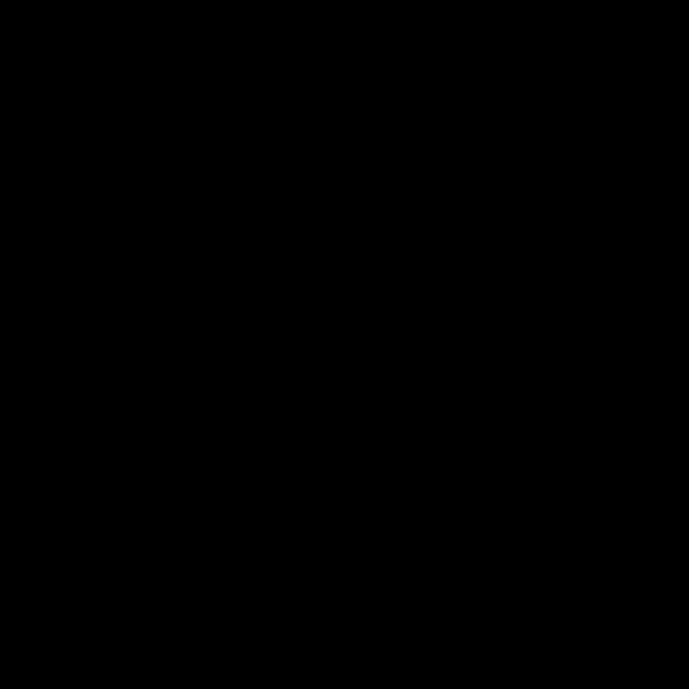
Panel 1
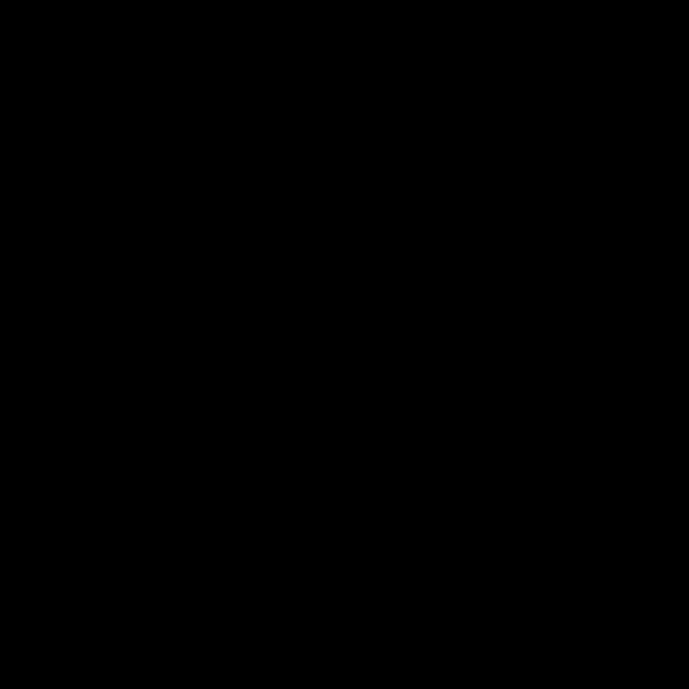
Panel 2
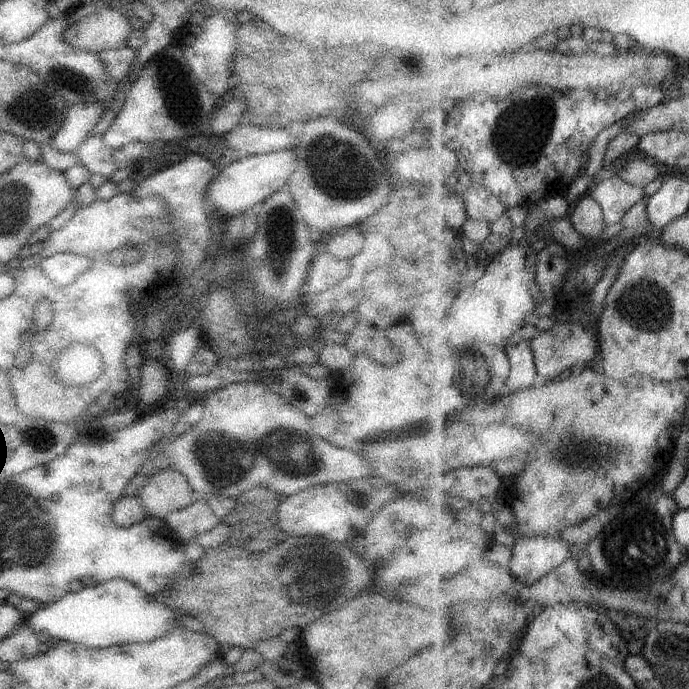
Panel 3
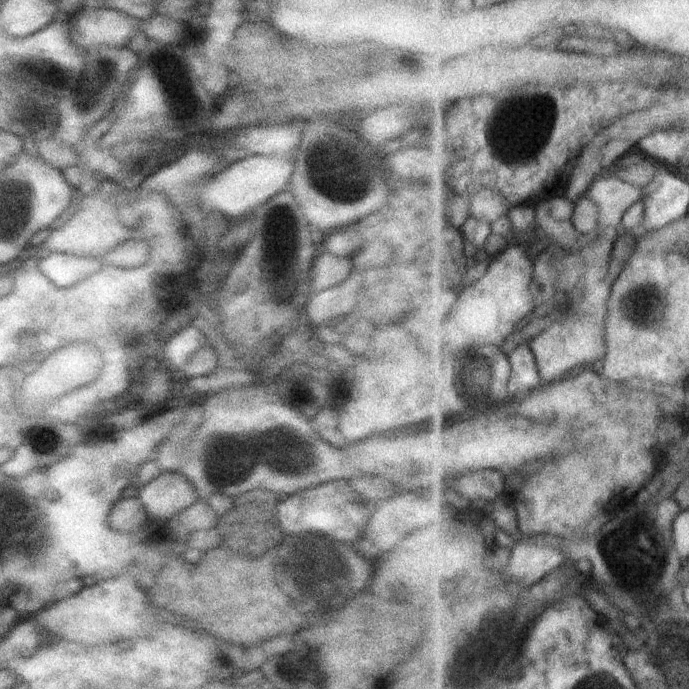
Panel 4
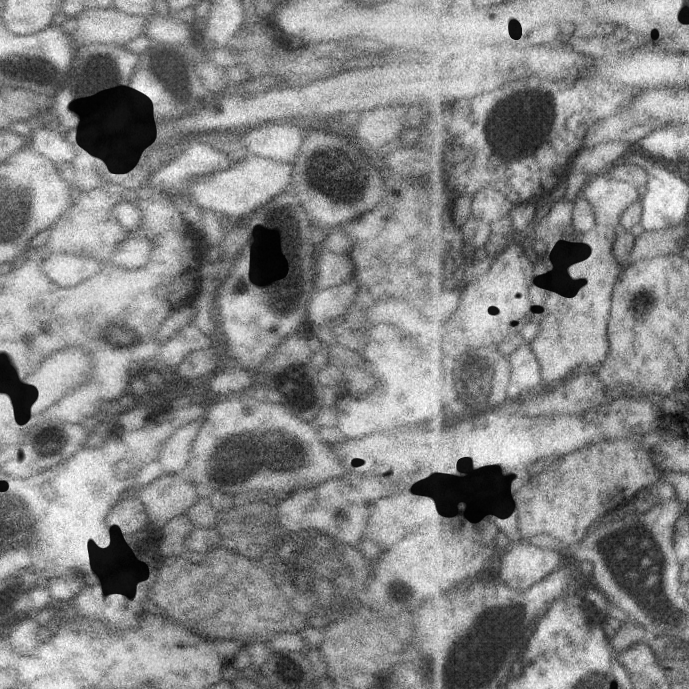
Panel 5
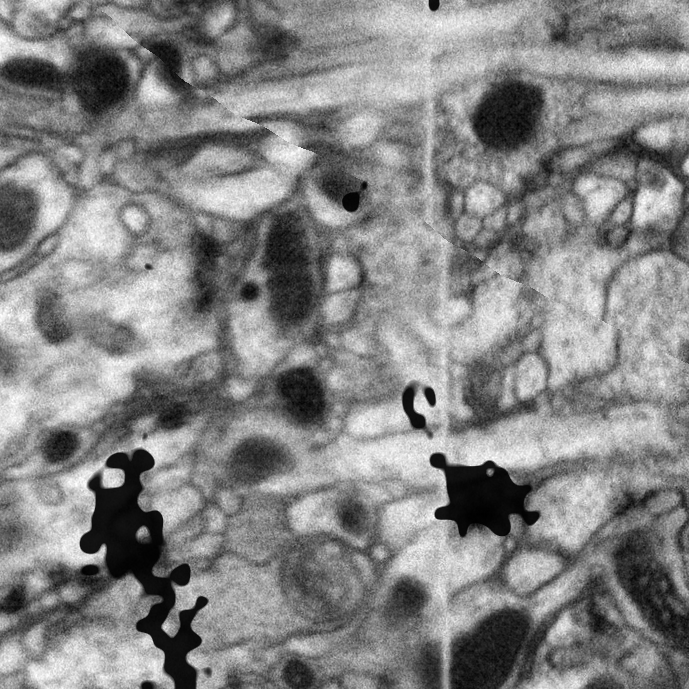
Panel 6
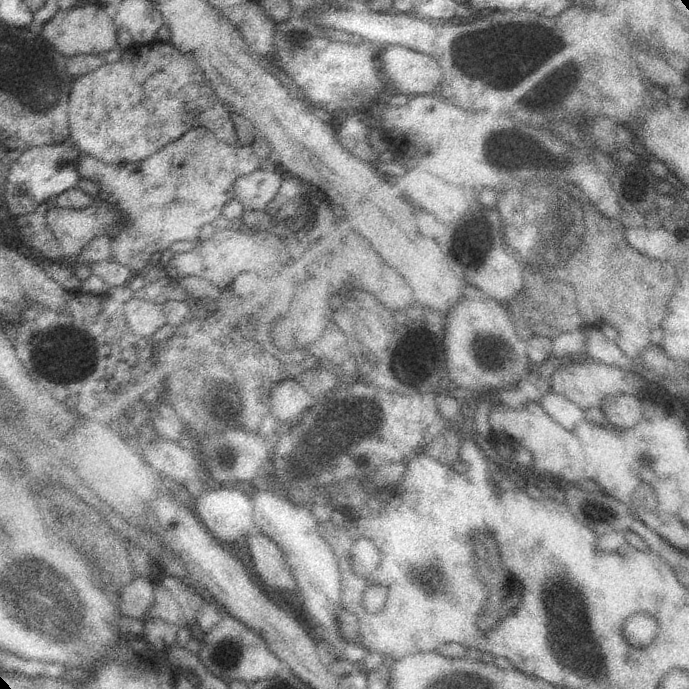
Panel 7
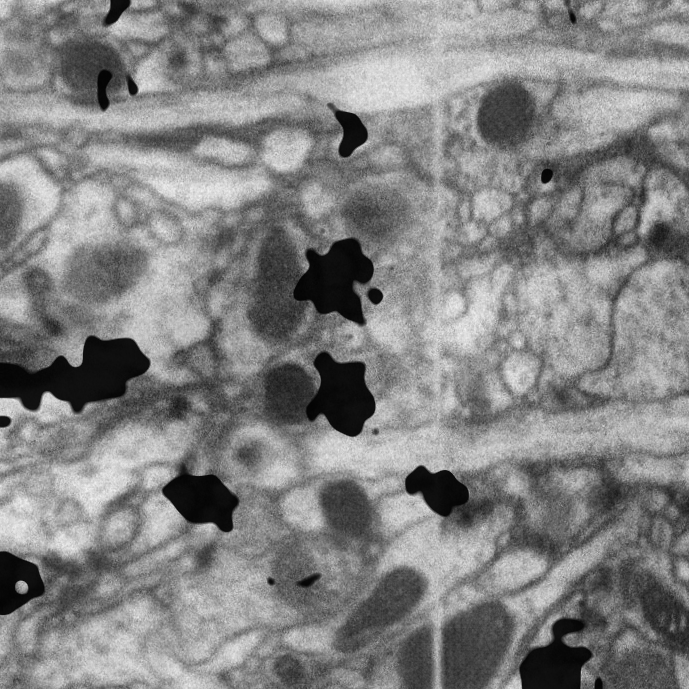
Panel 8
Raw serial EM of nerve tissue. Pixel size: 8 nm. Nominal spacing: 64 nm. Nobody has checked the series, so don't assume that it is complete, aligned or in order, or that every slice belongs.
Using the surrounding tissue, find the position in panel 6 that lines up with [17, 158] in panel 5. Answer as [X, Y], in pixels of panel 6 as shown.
[25, 163]

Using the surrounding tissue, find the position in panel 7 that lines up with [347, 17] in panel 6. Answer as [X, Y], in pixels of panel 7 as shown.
[84, 535]

